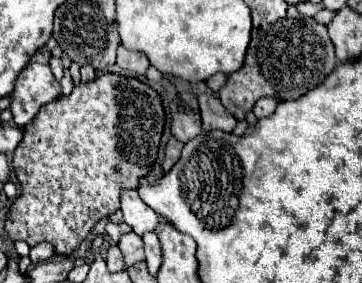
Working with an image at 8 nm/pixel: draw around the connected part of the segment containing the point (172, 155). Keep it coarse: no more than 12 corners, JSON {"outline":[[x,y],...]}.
{"outline":[[174,137],[164,147],[162,171],[166,173],[178,161],[182,145]]}

